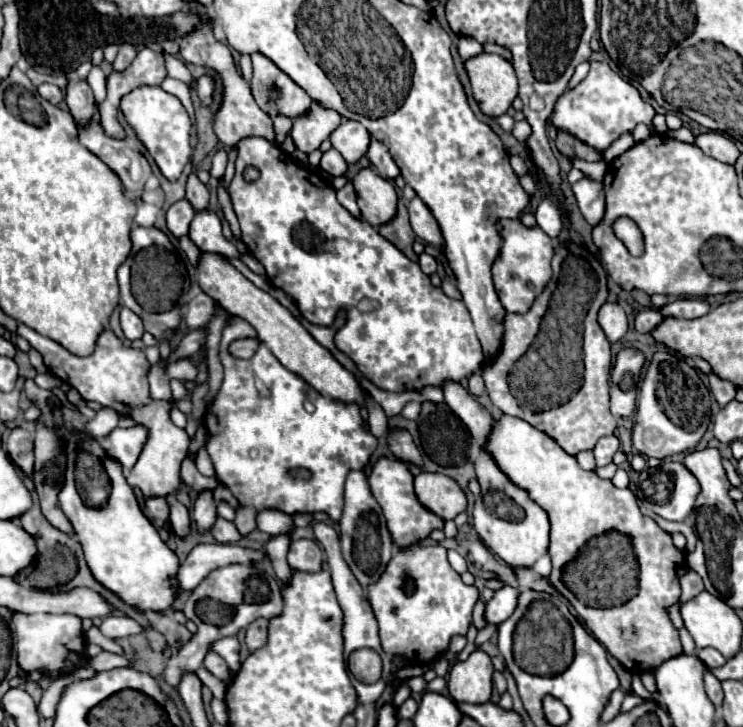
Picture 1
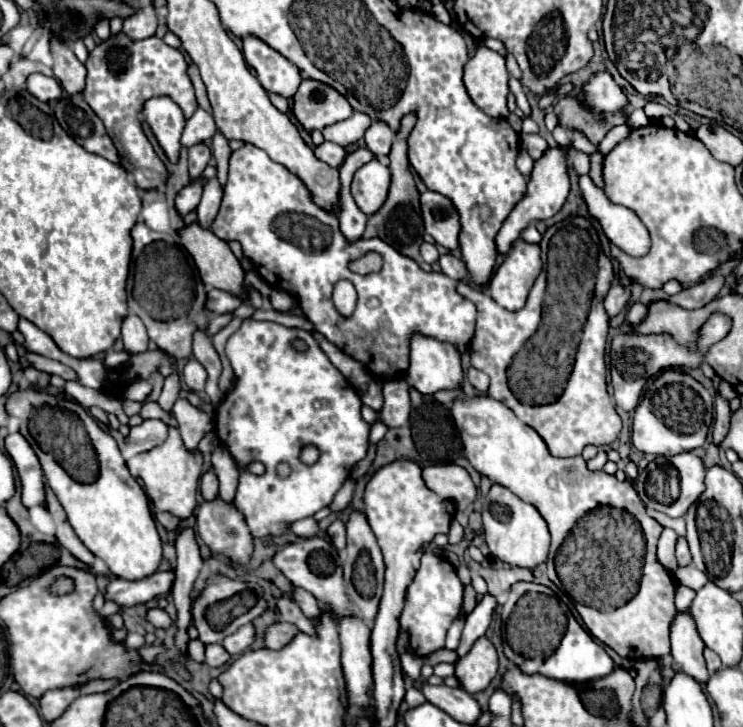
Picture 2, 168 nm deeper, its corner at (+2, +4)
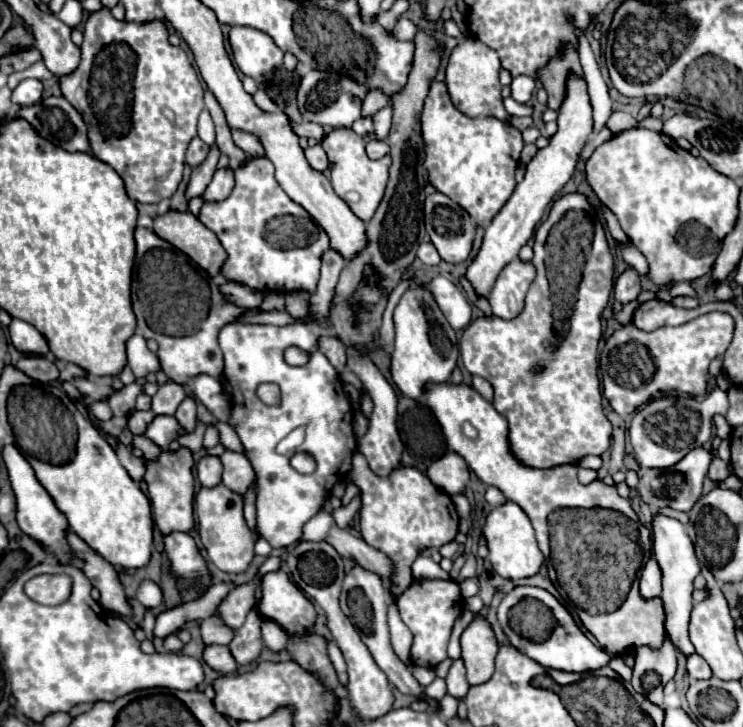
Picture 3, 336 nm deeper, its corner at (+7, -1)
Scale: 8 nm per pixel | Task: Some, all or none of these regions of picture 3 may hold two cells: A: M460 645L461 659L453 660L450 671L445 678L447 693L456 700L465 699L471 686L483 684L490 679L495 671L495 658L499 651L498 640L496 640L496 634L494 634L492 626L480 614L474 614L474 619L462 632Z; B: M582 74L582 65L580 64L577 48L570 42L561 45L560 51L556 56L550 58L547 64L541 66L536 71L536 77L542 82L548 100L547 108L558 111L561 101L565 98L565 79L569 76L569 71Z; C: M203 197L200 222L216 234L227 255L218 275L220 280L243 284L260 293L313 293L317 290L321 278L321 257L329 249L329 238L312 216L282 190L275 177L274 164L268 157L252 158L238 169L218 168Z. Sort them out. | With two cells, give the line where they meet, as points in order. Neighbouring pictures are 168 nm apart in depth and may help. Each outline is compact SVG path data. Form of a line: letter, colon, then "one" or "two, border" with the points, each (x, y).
A: two, border (462, 659), (465, 678), (470, 686)
B: one
C: two, border (235, 169), (233, 172), (234, 185), (230, 193), (220, 201), (204, 201)

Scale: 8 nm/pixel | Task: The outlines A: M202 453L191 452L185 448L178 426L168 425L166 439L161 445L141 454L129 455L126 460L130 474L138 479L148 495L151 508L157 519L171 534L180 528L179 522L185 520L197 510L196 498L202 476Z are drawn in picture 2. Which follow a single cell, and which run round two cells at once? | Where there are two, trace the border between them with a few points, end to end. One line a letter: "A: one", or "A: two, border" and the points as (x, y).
A: two, border (153, 511), (165, 510), (174, 514), (180, 520)

